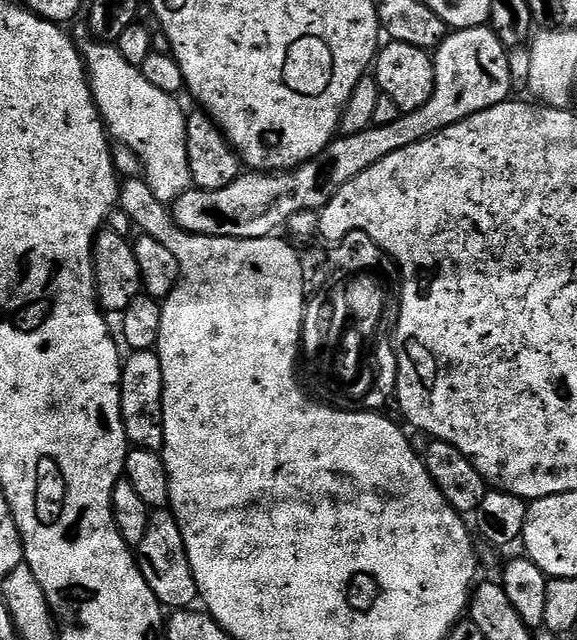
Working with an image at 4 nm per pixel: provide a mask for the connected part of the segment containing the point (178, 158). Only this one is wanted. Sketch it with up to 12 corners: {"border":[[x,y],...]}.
{"border":[[86,26],[86,61],[107,133],[142,163],[158,201],[192,187],[187,113],[117,43]]}

